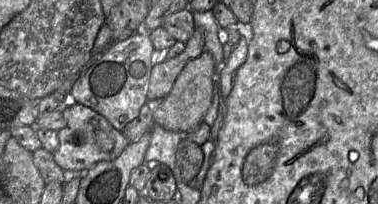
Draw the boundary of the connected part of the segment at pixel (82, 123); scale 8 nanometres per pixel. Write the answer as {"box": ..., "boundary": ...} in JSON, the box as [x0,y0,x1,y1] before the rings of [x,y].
{"box":[53,101,130,175],"boundary":[[[68,101],[62,107],[66,126],[58,130],[59,146],[53,152],[55,162],[68,175],[83,174],[99,161],[116,159],[130,143],[123,133],[115,129],[101,114],[90,107]]]}

